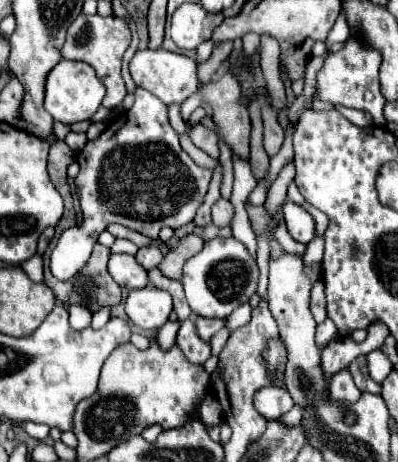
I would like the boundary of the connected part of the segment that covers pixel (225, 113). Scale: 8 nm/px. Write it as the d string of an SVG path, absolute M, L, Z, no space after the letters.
M225 73L223 77L219 77L217 81L207 83L205 87L201 87L193 97L189 97L185 103L181 103L181 117L187 121L191 113L195 111L195 107L199 107L203 101L209 103L213 107L213 123L217 127L217 135L227 143L227 147L231 149L233 155L249 161L249 131L251 131L251 123L249 123L249 113L247 107L239 105L239 83L233 79L233 75Z

